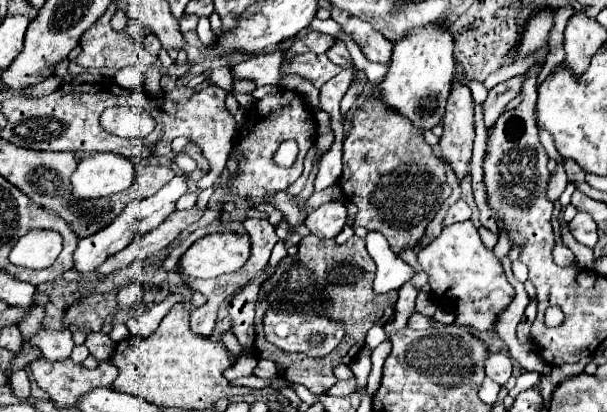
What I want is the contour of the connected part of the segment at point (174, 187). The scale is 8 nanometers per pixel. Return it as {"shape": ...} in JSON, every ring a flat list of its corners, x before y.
{"shape":[[175,175,159,193,155,193,153,197,147,197,147,199,139,199,139,201,133,201,129,203,123,213,117,217,117,221,113,221,111,225,107,225,105,229,101,229,99,233,91,235,91,237,85,237,85,239,79,239,79,245,77,245,77,253,73,255,75,259,75,269,79,273,85,273,85,271,95,271,107,257,119,253,121,249,125,249,127,245,131,245,137,237,153,231,157,225,161,225,161,221,165,221,165,217,169,217,169,213,175,211,175,201,187,193,189,185,187,185,189,177,185,175]]}

